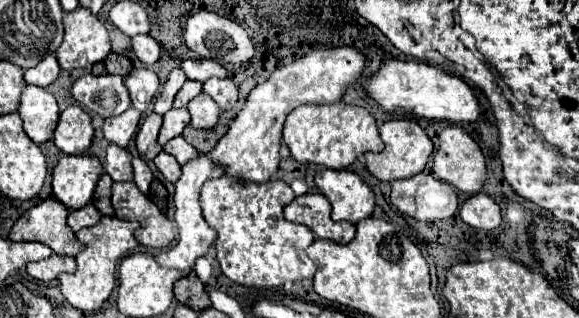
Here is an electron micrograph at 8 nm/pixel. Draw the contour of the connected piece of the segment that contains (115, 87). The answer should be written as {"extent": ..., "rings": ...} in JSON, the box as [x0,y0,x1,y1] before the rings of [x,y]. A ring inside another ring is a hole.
{"extent":[71,74,131,118],"rings":[[[85,74],[73,84],[71,94],[89,112],[101,118],[111,118],[131,108],[129,92],[121,76]]]}

